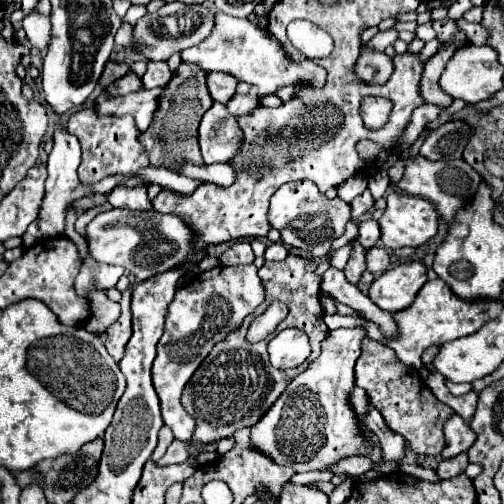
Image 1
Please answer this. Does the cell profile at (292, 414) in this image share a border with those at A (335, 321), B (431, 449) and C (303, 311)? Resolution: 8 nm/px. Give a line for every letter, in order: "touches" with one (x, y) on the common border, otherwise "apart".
A: touches (344, 327)
B: touches (353, 368)
C: touches (318, 354)

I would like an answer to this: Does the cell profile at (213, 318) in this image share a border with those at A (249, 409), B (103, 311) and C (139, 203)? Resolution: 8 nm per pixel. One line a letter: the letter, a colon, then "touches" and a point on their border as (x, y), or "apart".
A: touches (196, 370)
B: apart
C: apart

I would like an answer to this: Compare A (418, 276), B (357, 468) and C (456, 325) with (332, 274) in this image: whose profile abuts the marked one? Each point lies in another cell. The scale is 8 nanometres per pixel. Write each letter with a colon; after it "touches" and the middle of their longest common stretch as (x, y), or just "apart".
A: touches (378, 306)
B: apart
C: touches (382, 330)

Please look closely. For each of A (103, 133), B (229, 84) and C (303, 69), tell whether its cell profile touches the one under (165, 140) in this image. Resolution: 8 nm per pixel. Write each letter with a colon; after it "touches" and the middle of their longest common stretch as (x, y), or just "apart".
A: touches (144, 149)
B: touches (208, 88)
C: touches (197, 64)

